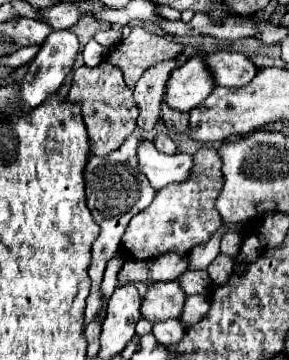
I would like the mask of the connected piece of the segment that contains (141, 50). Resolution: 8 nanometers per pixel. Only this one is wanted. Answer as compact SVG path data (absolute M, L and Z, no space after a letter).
M133 27L131 35L109 51L107 61L119 67L125 75L127 87L133 87L147 67L165 59L179 57L181 51L183 51L181 43L151 33L145 27Z

